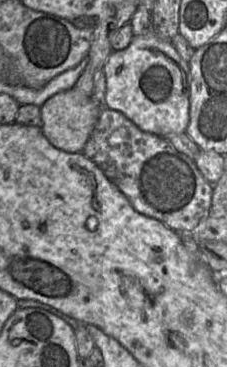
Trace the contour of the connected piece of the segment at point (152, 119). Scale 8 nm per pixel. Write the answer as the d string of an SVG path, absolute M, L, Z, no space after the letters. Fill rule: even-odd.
M151 29L134 36L127 48L112 51L103 67L106 76L106 107L119 111L140 130L166 138L170 134L186 133L189 124L190 70L173 43L160 39Z

